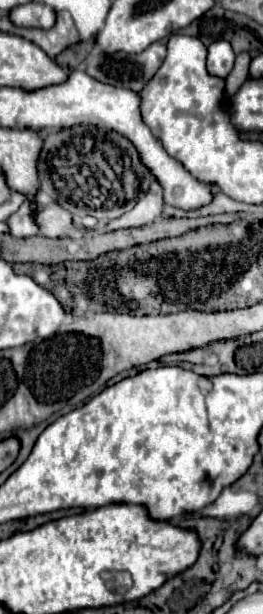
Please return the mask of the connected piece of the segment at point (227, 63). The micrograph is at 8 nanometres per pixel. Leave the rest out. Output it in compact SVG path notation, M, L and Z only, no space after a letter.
M226 40L212 42L208 46L208 70L210 70L210 74L226 78L234 66L234 58L236 58L236 54L234 54L230 42L226 42Z

